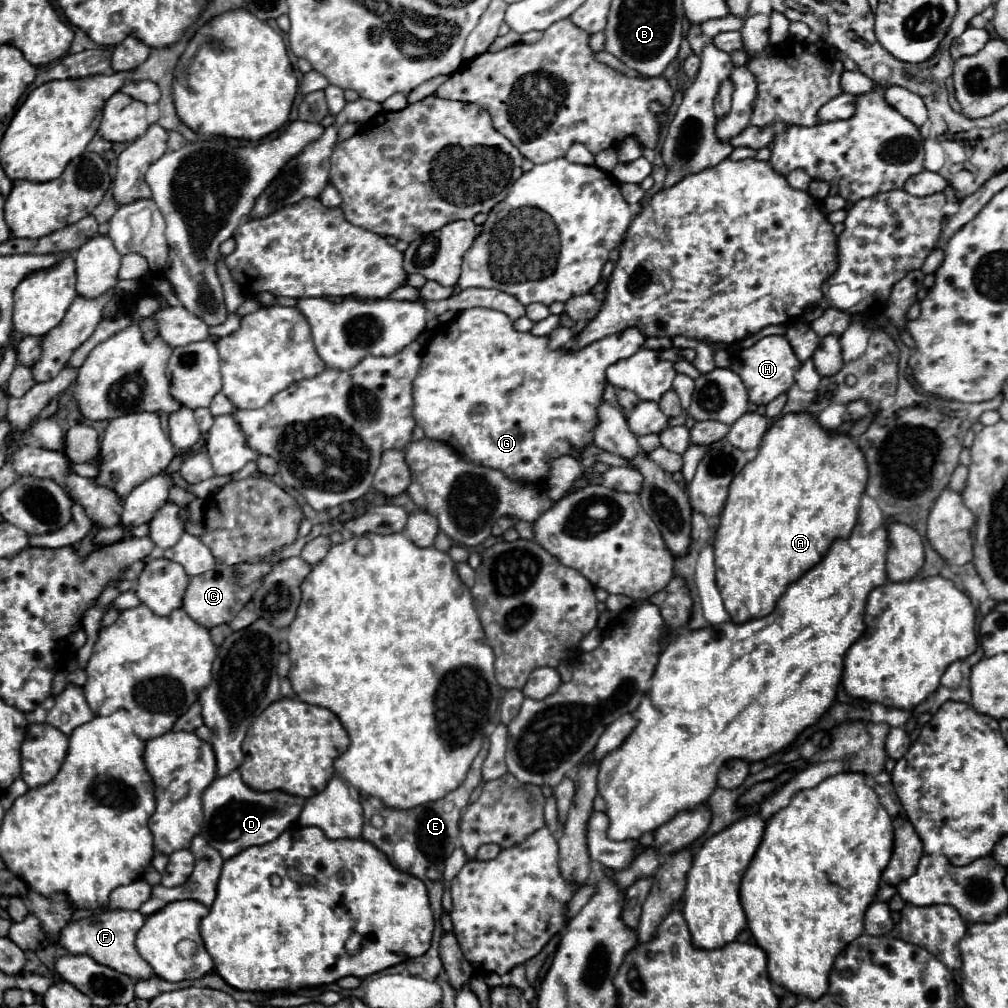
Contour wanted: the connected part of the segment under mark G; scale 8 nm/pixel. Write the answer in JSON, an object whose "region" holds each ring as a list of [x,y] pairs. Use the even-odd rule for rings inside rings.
{"region":[[[473,307],[469,311],[461,311],[453,321],[447,323],[447,327],[439,325],[431,333],[431,339],[429,339],[425,353],[423,353],[423,359],[421,359],[419,373],[413,379],[413,403],[415,403],[413,417],[415,417],[417,425],[425,431],[425,437],[447,443],[463,459],[469,459],[471,463],[485,465],[491,469],[499,469],[513,481],[521,481],[521,483],[529,483],[529,485],[543,485],[547,481],[547,475],[549,475],[549,459],[557,459],[563,455],[571,455],[575,459],[581,459],[583,451],[589,445],[593,445],[593,427],[597,425],[597,407],[601,405],[601,391],[605,391],[605,383],[607,383],[605,369],[609,365],[637,353],[643,347],[643,343],[645,343],[645,335],[639,329],[627,329],[623,333],[599,339],[597,343],[589,343],[589,347],[583,347],[581,351],[569,351],[565,347],[551,351],[549,337],[535,337],[531,333],[515,331],[513,321],[505,313],[493,311],[493,309],[483,309],[483,307]]]}

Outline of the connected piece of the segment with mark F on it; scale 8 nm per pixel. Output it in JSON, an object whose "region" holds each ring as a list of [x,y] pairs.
{"region":[[[113,909],[95,913],[87,919],[71,921],[61,929],[61,935],[57,943],[69,953],[69,955],[89,955],[97,959],[97,963],[105,963],[107,967],[113,967],[115,971],[121,971],[129,975],[131,979],[149,979],[153,975],[151,965],[139,955],[135,949],[135,935],[143,927],[145,917],[139,911],[125,911],[125,909]]]}

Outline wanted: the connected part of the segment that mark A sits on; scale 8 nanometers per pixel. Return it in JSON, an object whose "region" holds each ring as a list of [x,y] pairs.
{"region":[[[787,413],[787,415],[781,415],[779,419],[775,419],[775,423],[767,429],[767,433],[761,439],[761,447],[759,447],[757,457],[753,461],[749,461],[741,469],[741,473],[737,473],[735,479],[731,481],[731,485],[729,485],[729,497],[727,497],[727,503],[725,503],[723,513],[721,513],[721,521],[719,521],[715,539],[713,539],[715,567],[717,567],[717,587],[719,587],[719,593],[723,597],[725,609],[729,611],[733,623],[745,623],[749,619],[757,619],[761,615],[763,617],[769,615],[775,609],[777,599],[787,591],[787,587],[791,583],[795,583],[801,575],[805,575],[813,565],[817,565],[823,559],[823,555],[829,551],[829,547],[831,547],[833,541],[847,539],[851,535],[853,527],[857,525],[859,499],[861,499],[861,495],[865,491],[865,485],[867,485],[867,463],[865,463],[865,455],[863,455],[863,451],[859,449],[859,445],[849,435],[841,435],[837,431],[823,429],[819,425],[817,417],[811,415],[811,413]]]}

